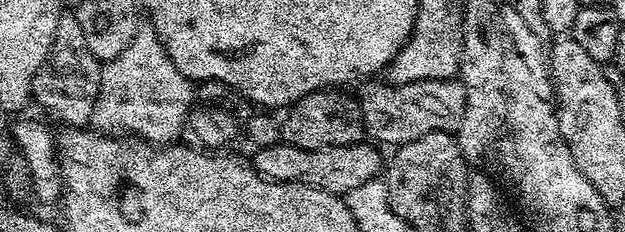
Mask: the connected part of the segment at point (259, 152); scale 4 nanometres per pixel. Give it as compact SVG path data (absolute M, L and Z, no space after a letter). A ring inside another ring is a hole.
M284 142L275 146L256 149L251 156L253 169L266 180L306 184L324 192L344 194L355 186L363 186L363 182L378 179L383 168L378 149L372 143L362 142L346 148L324 148L323 150L299 150L299 146L291 146Z

